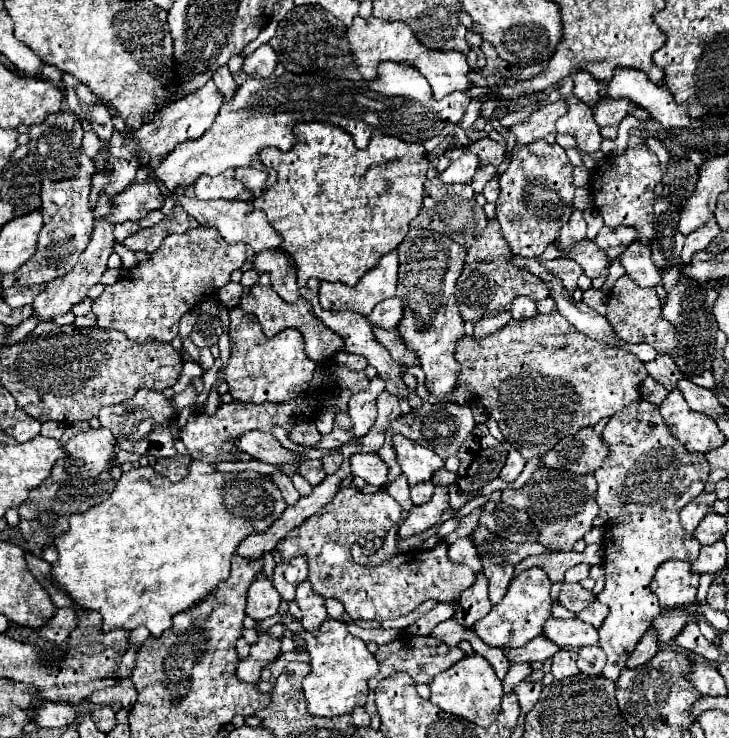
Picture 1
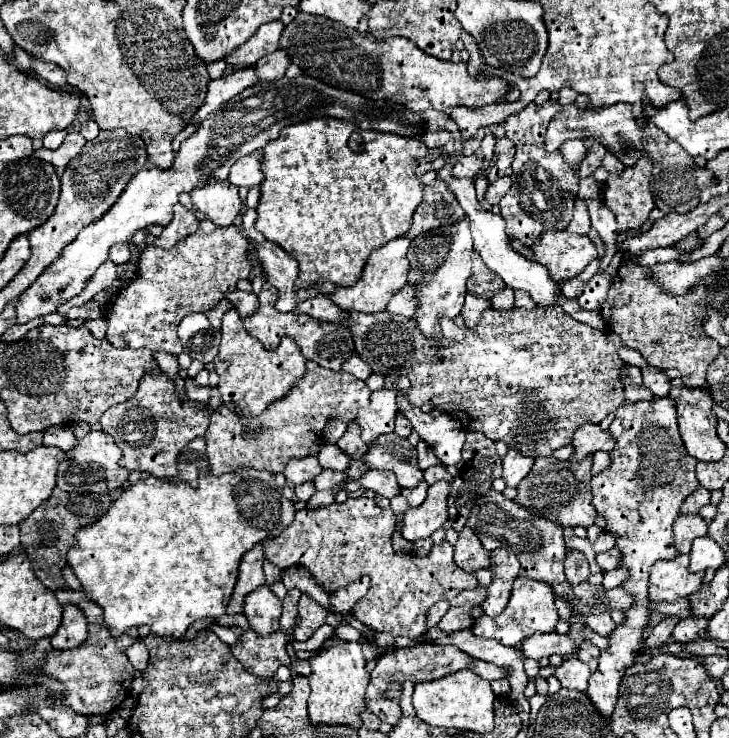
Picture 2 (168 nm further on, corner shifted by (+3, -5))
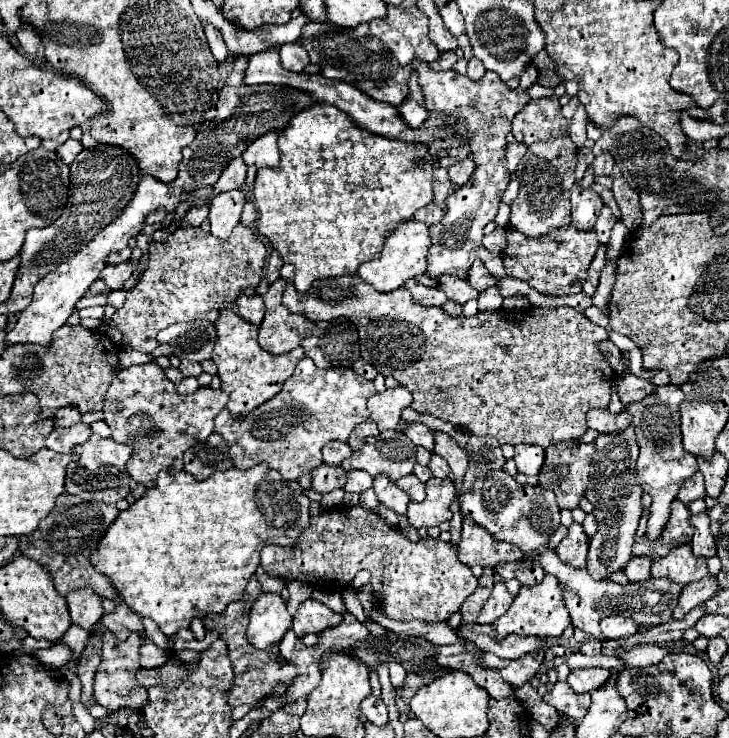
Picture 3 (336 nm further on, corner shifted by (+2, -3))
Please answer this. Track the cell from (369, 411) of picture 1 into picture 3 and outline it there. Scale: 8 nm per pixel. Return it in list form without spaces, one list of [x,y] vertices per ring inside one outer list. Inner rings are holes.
[[[396,387],[396,389],[386,389],[384,393],[376,393],[368,401],[370,419],[378,425],[378,431],[396,429],[400,421],[400,411],[408,407],[410,401],[412,395],[406,387]]]

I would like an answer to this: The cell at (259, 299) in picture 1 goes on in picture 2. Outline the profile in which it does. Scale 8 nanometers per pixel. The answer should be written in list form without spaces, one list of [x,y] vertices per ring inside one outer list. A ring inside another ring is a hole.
[[[261,305],[257,309],[257,313],[253,313],[251,317],[245,317],[243,323],[245,323],[247,333],[253,335],[267,351],[277,349],[283,337],[291,337],[291,339],[297,341],[297,345],[301,347],[303,355],[309,361],[315,361],[317,365],[333,369],[333,371],[341,369],[341,365],[345,363],[345,359],[349,359],[355,353],[353,337],[351,337],[349,329],[345,325],[325,323],[325,321],[313,319],[309,315],[301,315],[301,313],[281,313],[273,305]]]

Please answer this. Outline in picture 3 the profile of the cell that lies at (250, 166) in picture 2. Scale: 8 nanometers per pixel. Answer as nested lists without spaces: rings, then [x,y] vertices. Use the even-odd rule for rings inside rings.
[[[270,131],[266,135],[262,135],[258,141],[254,141],[244,153],[242,153],[242,161],[246,167],[276,167],[280,161],[278,155],[278,147],[276,147],[276,139],[278,133]]]

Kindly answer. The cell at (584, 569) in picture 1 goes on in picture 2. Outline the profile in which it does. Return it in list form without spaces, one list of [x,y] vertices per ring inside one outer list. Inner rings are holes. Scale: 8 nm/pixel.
[[[569,549],[565,557],[565,575],[571,583],[583,583],[589,577],[589,563],[577,549]]]

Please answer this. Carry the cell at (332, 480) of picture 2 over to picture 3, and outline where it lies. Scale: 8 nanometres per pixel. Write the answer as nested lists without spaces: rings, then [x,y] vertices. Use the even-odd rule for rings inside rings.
[[[346,471],[346,485],[344,491],[348,493],[362,493],[372,487],[372,475],[366,471]]]

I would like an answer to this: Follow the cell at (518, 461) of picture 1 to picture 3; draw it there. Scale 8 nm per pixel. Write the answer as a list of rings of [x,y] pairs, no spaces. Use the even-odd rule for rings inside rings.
[[[518,445],[514,447],[514,461],[518,467],[518,473],[524,475],[538,475],[542,463],[544,463],[544,449],[538,445]]]

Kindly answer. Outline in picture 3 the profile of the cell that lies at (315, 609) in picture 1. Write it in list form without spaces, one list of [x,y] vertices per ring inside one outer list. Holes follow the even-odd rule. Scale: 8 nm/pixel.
[[[306,599],[300,603],[298,611],[294,613],[294,623],[292,629],[296,637],[308,635],[308,633],[322,633],[326,627],[340,625],[344,619],[342,613],[334,613],[328,609],[324,603],[316,599]]]

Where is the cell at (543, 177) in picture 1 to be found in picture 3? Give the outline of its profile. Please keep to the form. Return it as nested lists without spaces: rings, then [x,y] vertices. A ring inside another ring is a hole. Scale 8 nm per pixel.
[[[556,95],[540,97],[540,99],[532,99],[520,113],[514,115],[514,121],[512,121],[512,133],[514,133],[516,141],[524,143],[528,147],[528,151],[516,169],[516,179],[520,181],[520,193],[510,205],[512,213],[510,213],[508,227],[518,229],[520,233],[526,233],[528,237],[540,237],[542,233],[548,233],[556,227],[570,223],[570,189],[576,183],[574,169],[576,169],[578,149],[576,149],[574,141],[570,139],[570,131],[568,131],[570,119],[564,119],[560,109],[562,109],[562,105]]]

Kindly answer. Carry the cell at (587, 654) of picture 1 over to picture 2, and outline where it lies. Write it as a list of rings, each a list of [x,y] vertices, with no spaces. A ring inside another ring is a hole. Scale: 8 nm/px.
[[[581,641],[579,647],[577,647],[577,657],[579,657],[583,663],[587,663],[587,665],[591,667],[591,671],[597,669],[599,653],[601,653],[601,651],[599,651],[593,643],[589,643],[589,641]]]

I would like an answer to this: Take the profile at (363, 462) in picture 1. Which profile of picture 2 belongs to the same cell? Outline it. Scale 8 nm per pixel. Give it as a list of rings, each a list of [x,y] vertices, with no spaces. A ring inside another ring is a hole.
[[[365,471],[359,477],[359,483],[363,489],[373,489],[377,495],[387,497],[387,499],[393,499],[401,491],[391,471]]]

